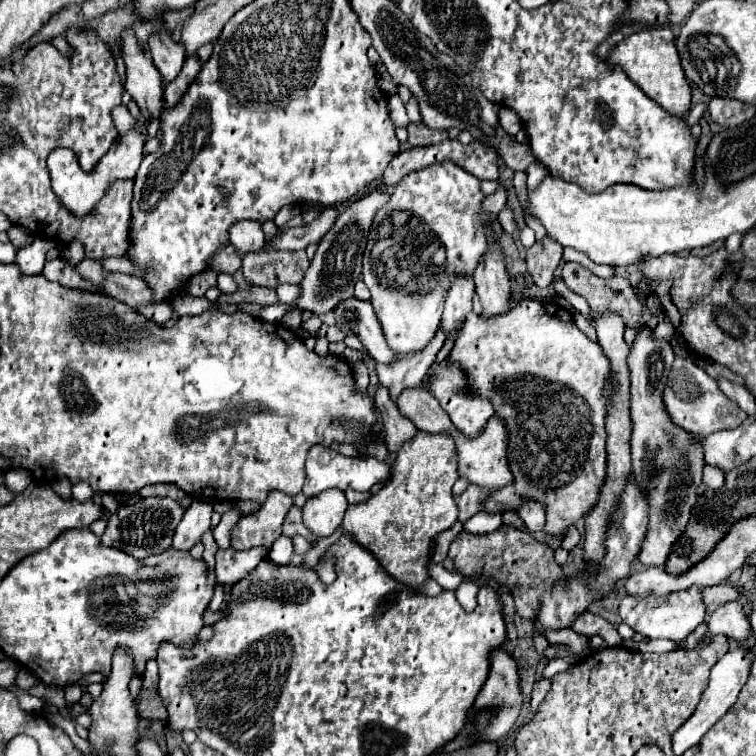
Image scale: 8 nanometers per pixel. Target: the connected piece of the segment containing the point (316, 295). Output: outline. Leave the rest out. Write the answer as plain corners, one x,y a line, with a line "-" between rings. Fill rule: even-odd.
374,190
368,196
348,204
344,208
344,212
338,216
336,224
332,226
332,230
318,242
318,250
310,262
310,268
306,270
306,276
300,282
302,288
302,296
298,296
298,300
294,300
294,304
272,304
272,306
264,306
260,312
260,318
270,322
270,324
278,324
290,310
310,310
314,314
326,314
332,312
338,304
342,304
342,300
350,300
354,298
354,284
360,278
362,272
362,252
366,248
366,238
370,232
370,224
372,218
376,214
378,208
382,208
382,204
386,204
388,200
388,192
382,190

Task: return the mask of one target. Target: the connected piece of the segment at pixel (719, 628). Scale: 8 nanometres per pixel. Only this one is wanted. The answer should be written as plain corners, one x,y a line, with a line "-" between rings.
726,602
726,604
718,606
712,612
708,622
706,622
706,626
708,626
706,632
710,632
710,636
724,634
736,642
746,642
750,636
750,624
748,624
746,612
742,610
740,602

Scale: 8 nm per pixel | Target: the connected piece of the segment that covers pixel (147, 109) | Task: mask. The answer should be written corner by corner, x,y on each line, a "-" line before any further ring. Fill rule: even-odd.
126,28
122,32
122,58
126,64
126,78
128,78
128,92
138,102
142,114
148,120
160,118
164,110
164,98
162,98
162,76
154,68
152,60
144,52
144,48
138,44
134,30

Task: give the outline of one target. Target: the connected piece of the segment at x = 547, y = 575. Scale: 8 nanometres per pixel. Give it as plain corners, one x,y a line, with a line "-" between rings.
502,526
490,534
460,532
452,540
448,556
466,578
472,574
480,574
482,578
494,578
506,584
514,596
518,614
530,620
538,616
538,604
542,602
542,592
546,590
544,586
566,580
566,574
554,560
554,550
546,544
536,542
528,532
516,530
512,526

